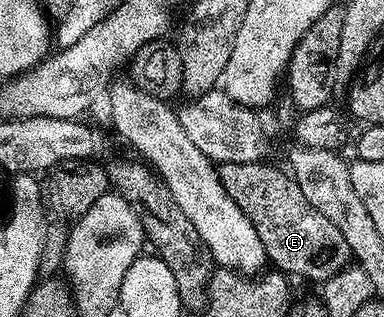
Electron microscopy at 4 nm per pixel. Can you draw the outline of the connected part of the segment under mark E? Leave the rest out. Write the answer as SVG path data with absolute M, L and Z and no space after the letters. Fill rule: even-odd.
M264 160L251 163L227 163L218 168L217 174L227 195L231 195L235 203L239 203L241 210L251 219L255 231L259 231L259 239L265 248L266 258L272 264L274 261L277 264L274 266L286 275L298 273L309 281L324 283L328 277L343 271L351 264L347 239L343 239L343 231L339 231L339 227L335 227L335 223L327 219L327 215L323 215L315 207L311 207L311 203L307 203L307 198L303 195L303 191L299 191L299 183L294 177L284 168L276 169L273 165L265 164L269 163Z

